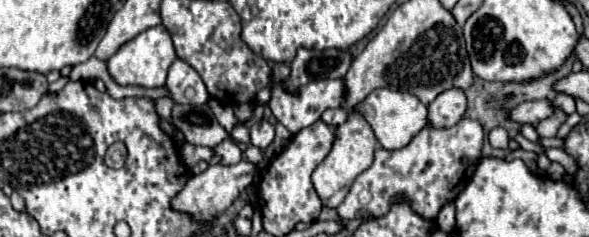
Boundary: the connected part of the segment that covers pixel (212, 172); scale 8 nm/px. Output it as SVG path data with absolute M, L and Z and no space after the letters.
M242 159L236 165L210 165L204 173L188 179L186 187L174 197L172 207L176 211L190 213L196 219L214 219L216 215L226 211L244 189L248 189L252 185L254 173L256 173L256 165L250 163L248 159Z

